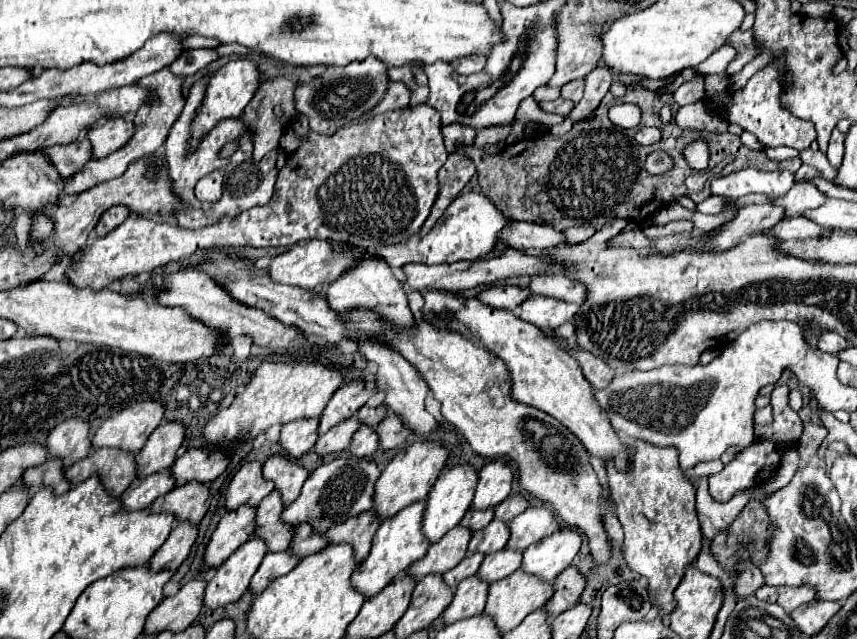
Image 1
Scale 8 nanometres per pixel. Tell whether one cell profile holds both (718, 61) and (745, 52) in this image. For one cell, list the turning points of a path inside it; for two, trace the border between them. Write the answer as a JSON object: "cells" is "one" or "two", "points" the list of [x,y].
{"cells":"two","points":[[726,75],[727,66],[729,66],[729,64],[733,61],[733,58],[737,56],[737,50],[727,43]]}

